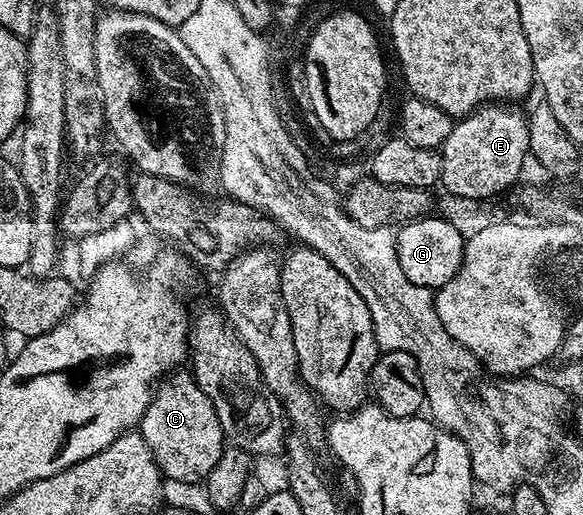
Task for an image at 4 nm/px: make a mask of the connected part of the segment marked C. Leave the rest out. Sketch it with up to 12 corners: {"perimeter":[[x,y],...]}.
{"perimeter":[[188,370],[157,384],[139,428],[162,476],[200,484],[227,440]]}

